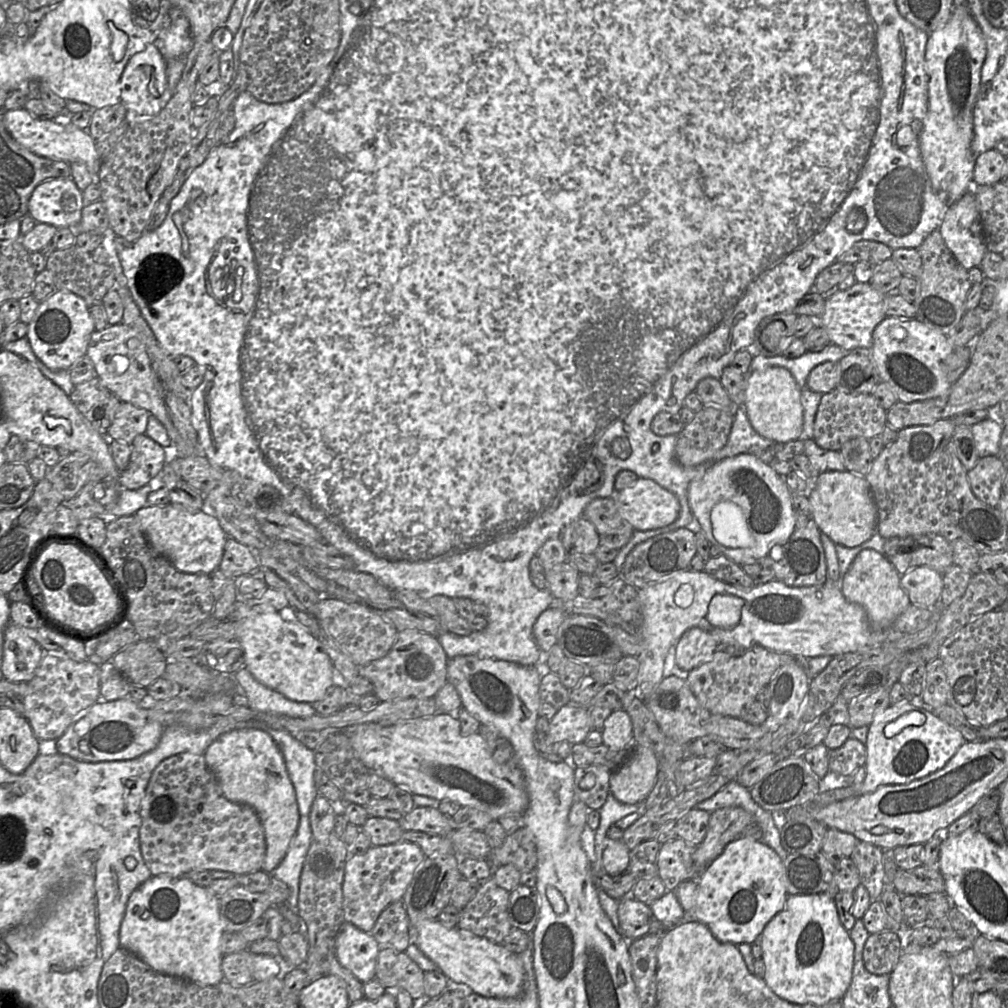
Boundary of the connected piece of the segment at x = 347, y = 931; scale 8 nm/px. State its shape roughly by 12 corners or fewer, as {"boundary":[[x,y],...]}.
{"boundary":[[344,921],[335,955],[364,984],[376,978],[379,943]]}

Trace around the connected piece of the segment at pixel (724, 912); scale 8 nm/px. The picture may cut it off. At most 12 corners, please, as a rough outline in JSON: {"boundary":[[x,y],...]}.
{"boundary":[[737,837],[685,919],[752,944],[786,904],[783,860]]}

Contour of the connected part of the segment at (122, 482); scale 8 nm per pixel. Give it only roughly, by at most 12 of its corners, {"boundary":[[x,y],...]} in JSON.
{"boundary":[[146,434],[135,437],[121,488],[139,489],[162,471],[164,448]]}

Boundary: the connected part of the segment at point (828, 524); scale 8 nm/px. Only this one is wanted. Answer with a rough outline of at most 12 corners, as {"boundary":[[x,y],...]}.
{"boundary":[[847,470],[810,481],[813,520],[852,548],[877,531],[865,476]]}

